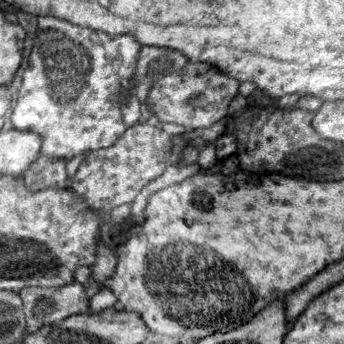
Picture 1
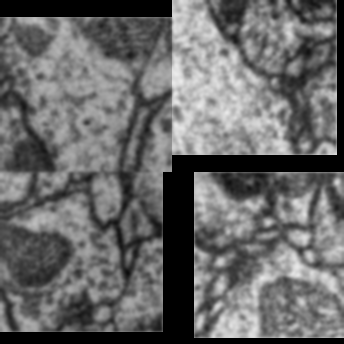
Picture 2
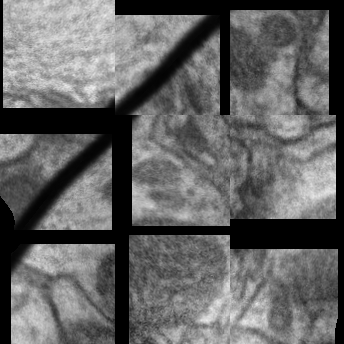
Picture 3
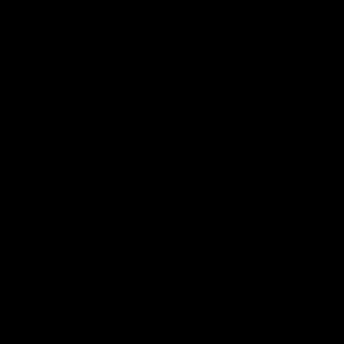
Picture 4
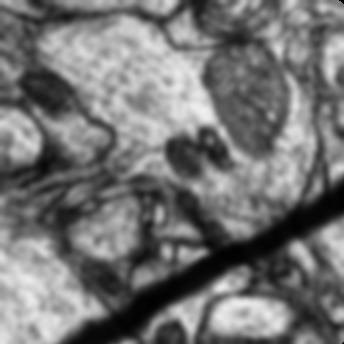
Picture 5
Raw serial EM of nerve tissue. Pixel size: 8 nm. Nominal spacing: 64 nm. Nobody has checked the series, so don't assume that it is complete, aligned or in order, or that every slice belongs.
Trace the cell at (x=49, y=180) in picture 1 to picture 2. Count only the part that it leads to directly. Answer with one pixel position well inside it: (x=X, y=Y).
(x=135, y=224)

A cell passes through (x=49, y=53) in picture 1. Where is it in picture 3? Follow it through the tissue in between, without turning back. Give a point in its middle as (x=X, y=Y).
(x=237, y=74)

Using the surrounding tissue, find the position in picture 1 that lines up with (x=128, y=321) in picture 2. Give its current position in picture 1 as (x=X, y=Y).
(x=145, y=140)

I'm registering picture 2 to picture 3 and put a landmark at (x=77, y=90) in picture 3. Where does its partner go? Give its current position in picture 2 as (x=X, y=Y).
(x=279, y=116)

